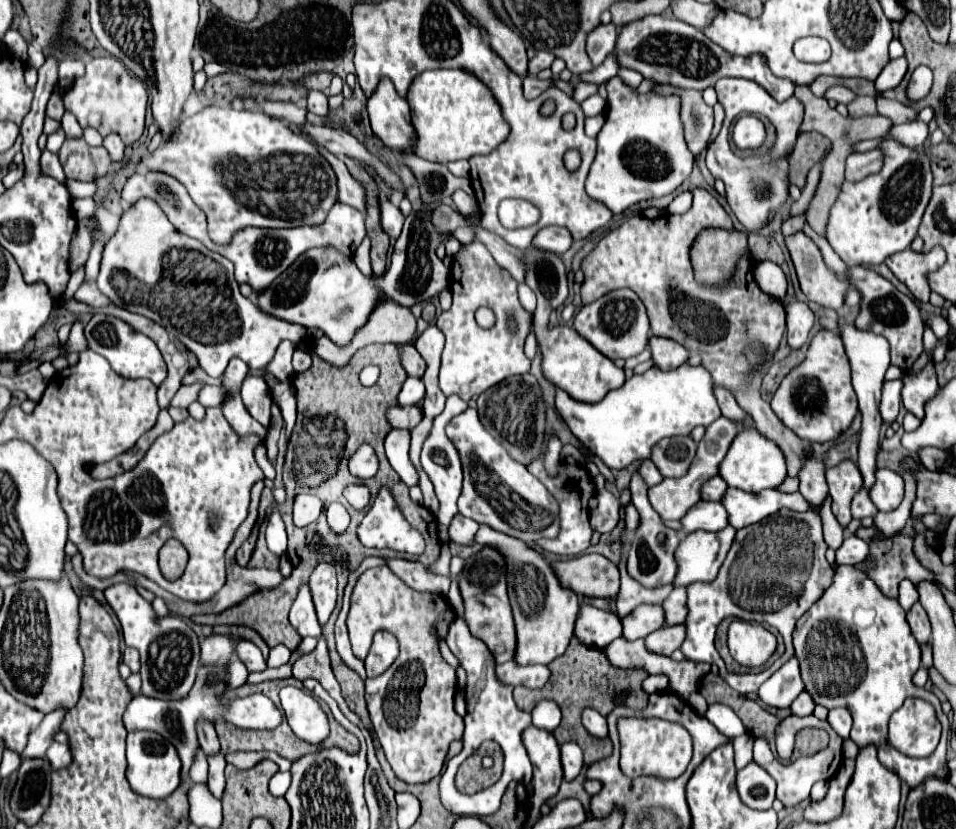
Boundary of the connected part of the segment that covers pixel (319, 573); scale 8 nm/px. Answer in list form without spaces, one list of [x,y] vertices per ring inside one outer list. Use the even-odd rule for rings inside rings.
[[[318,564],[310,576],[310,594],[316,606],[316,614],[320,624],[324,626],[336,606],[336,570],[332,564]]]

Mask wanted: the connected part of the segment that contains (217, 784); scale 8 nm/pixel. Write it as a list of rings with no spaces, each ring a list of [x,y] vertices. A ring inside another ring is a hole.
[[[218,754],[216,758],[210,756],[210,758],[208,758],[208,764],[210,764],[208,788],[210,788],[212,796],[220,800],[220,798],[222,798],[222,792],[224,792],[224,766],[226,766],[224,754]]]

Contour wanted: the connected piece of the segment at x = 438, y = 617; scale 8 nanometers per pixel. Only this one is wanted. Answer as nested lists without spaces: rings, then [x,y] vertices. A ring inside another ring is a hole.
[[[388,566],[366,570],[358,578],[350,602],[352,602],[352,606],[350,606],[346,624],[348,624],[352,651],[357,658],[361,660],[366,658],[376,630],[392,632],[400,642],[400,656],[396,658],[396,664],[392,664],[380,678],[366,680],[368,712],[370,712],[370,720],[372,720],[374,732],[378,736],[378,742],[380,742],[394,774],[408,784],[428,782],[440,774],[450,742],[460,740],[462,732],[464,732],[464,722],[454,710],[456,670],[444,662],[444,658],[438,650],[438,642],[446,636],[448,626],[454,620],[454,612],[452,612],[450,604],[446,602],[446,598],[442,598],[438,594],[430,594],[430,592],[412,590]]]

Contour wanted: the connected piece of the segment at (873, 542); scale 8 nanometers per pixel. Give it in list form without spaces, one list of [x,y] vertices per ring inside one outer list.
[[[860,526],[854,536],[862,538],[864,542],[868,542],[870,546],[870,552],[868,552],[868,562],[872,564],[872,568],[866,570],[866,576],[870,580],[874,580],[874,584],[880,588],[880,592],[888,598],[898,598],[898,584],[908,578],[914,586],[918,586],[920,582],[928,580],[928,582],[934,582],[934,576],[932,572],[928,572],[928,568],[924,568],[920,564],[920,560],[916,558],[914,554],[914,536],[908,536],[904,532],[898,532],[898,534],[892,534],[892,536],[884,536],[876,526],[870,526],[870,528],[864,528]]]

